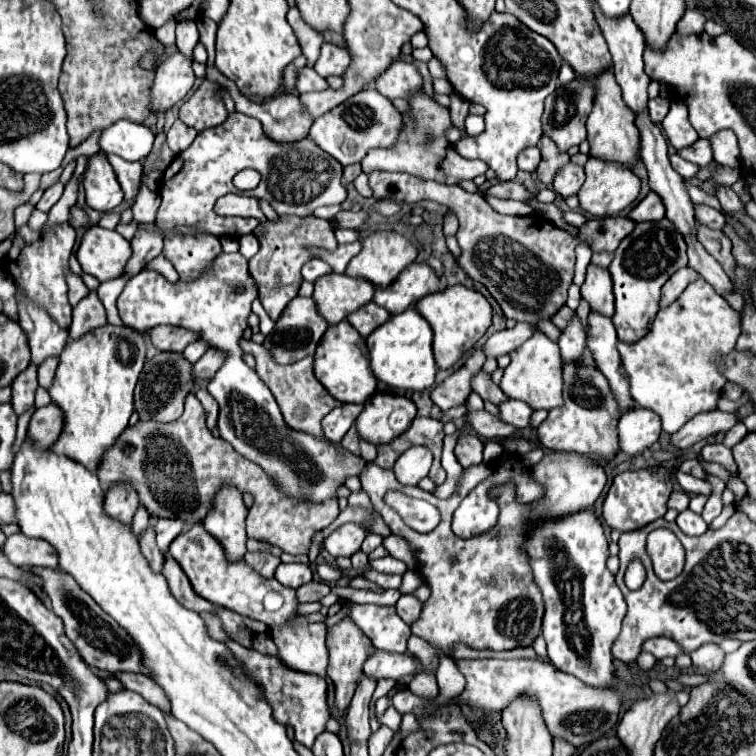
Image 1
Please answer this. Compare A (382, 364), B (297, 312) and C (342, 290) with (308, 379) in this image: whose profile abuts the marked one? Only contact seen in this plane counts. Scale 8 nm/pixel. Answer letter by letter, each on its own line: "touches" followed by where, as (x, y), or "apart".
A: apart
B: touches (283, 363)
C: apart

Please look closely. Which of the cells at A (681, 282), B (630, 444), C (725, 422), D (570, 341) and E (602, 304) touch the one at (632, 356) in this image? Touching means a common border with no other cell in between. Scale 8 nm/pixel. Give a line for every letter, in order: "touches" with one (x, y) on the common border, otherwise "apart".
A: touches (680, 294)
B: touches (652, 411)
C: touches (692, 417)
D: apart
E: apart

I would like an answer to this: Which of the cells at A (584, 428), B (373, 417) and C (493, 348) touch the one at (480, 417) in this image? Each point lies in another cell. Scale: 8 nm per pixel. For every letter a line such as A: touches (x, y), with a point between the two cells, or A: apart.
A: apart
B: apart
C: apart

